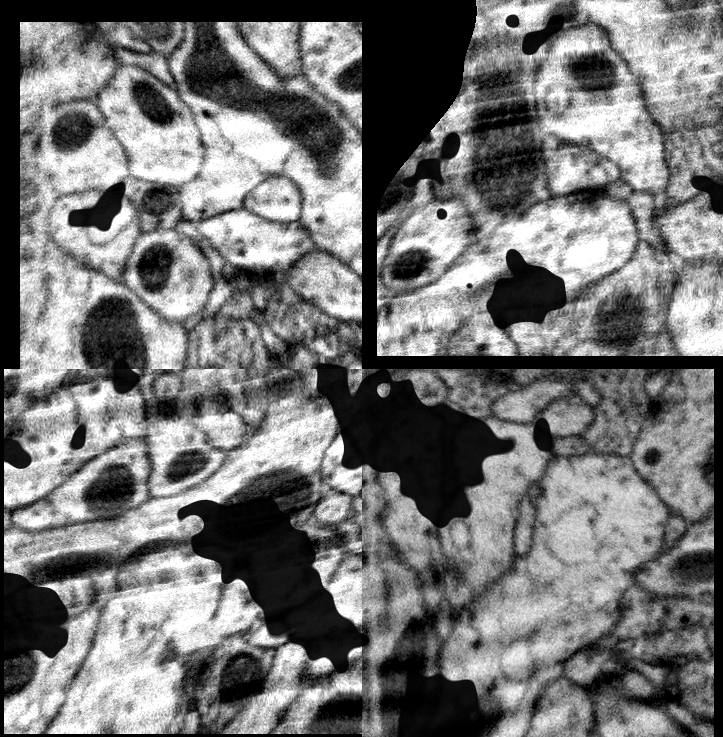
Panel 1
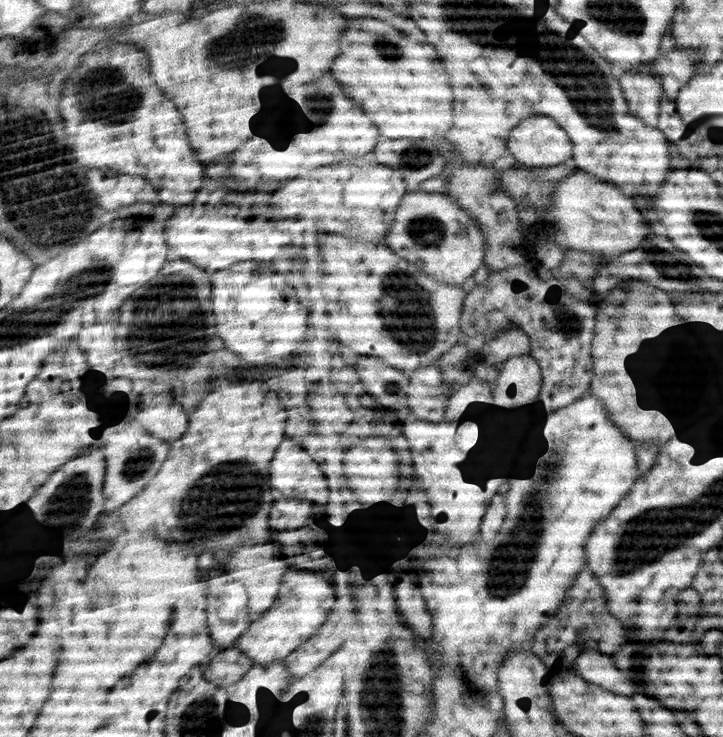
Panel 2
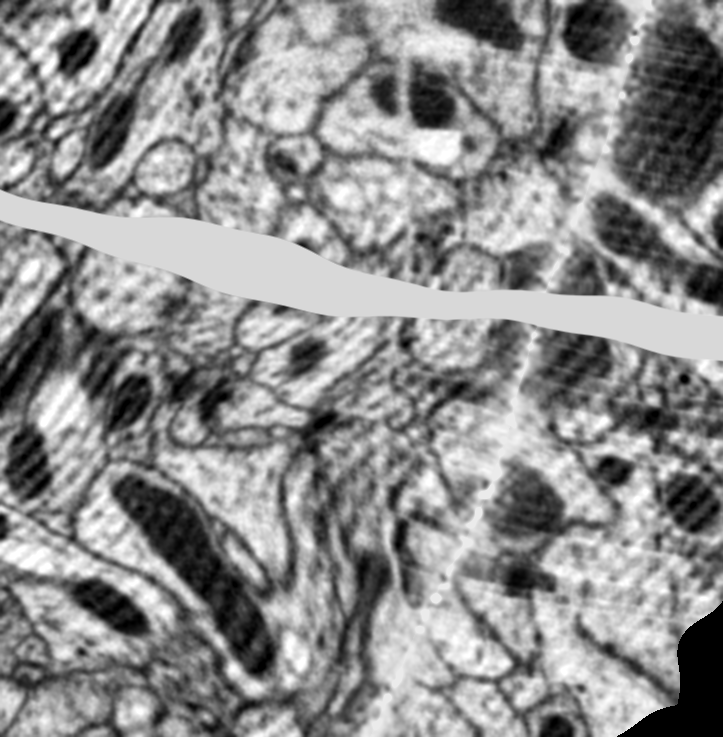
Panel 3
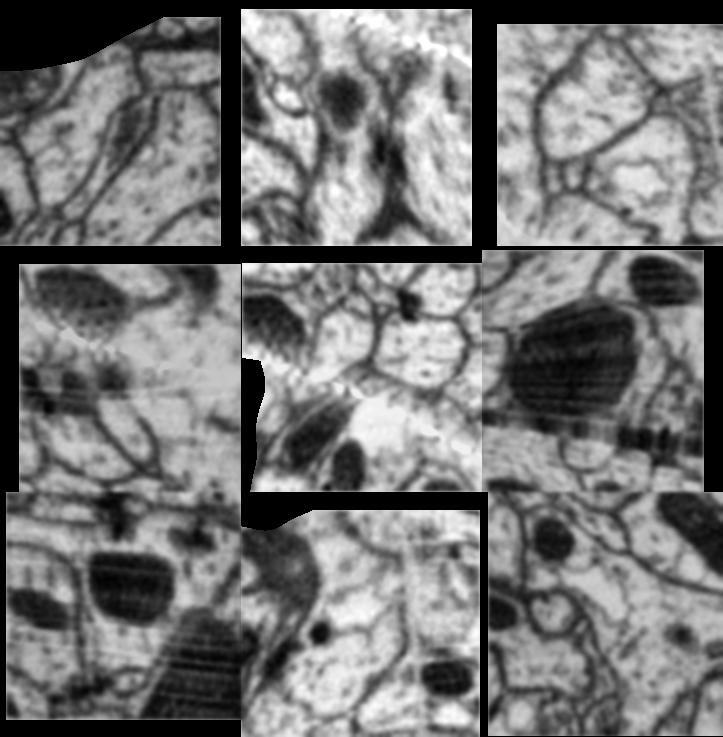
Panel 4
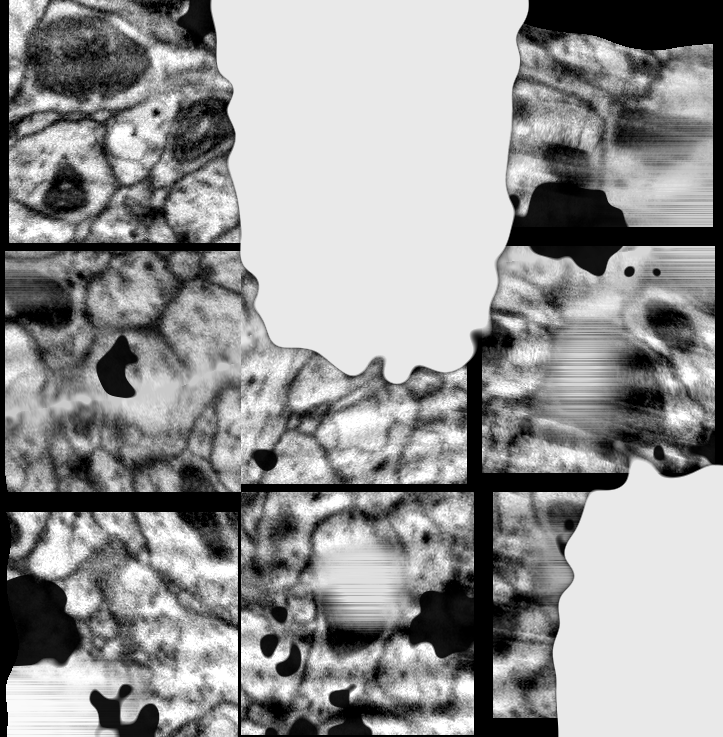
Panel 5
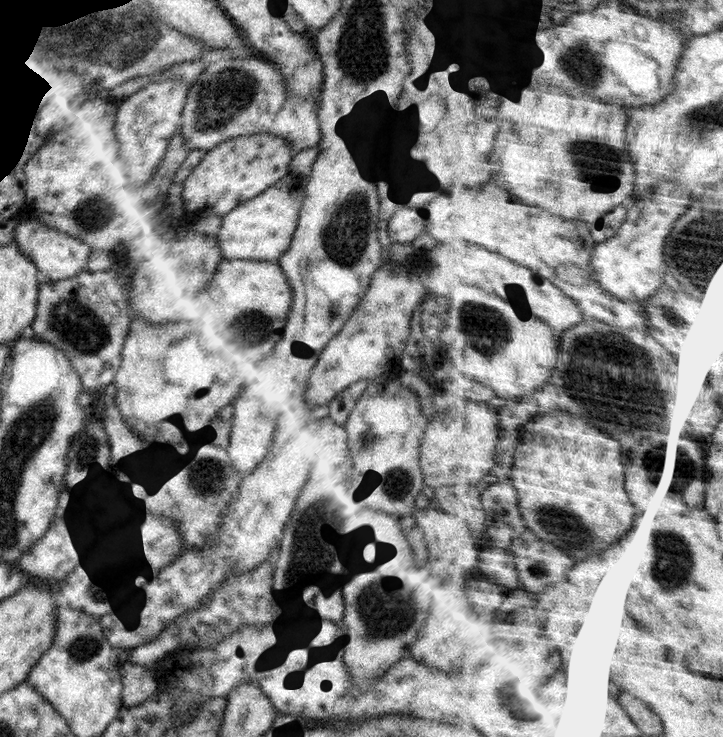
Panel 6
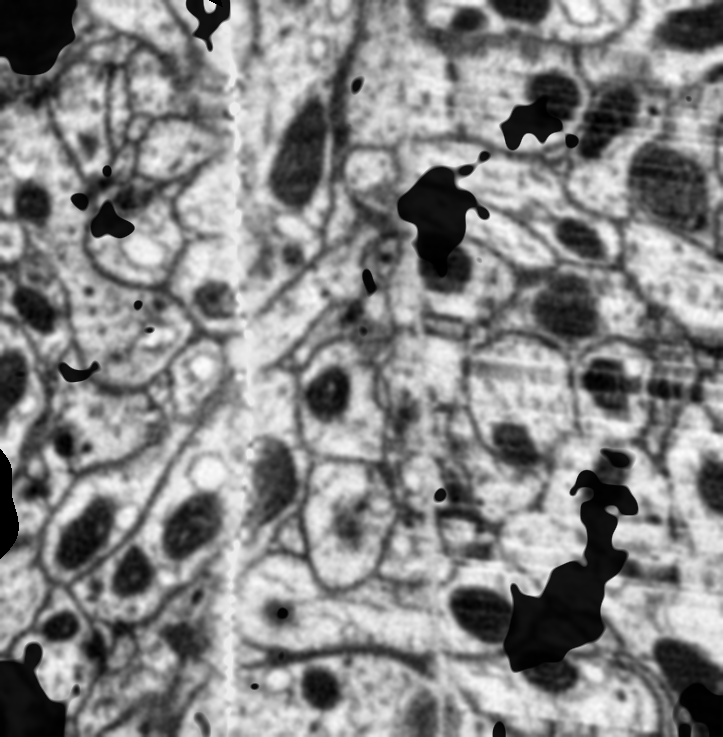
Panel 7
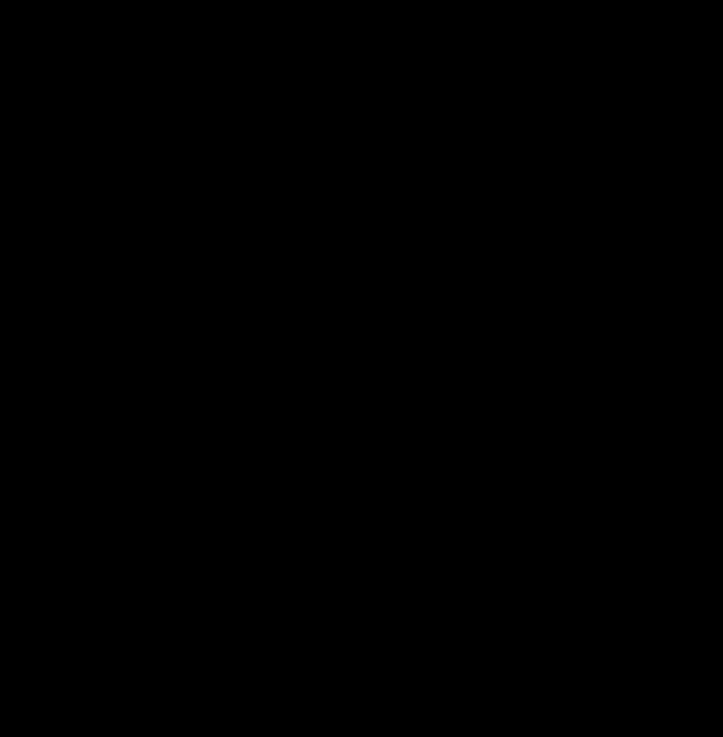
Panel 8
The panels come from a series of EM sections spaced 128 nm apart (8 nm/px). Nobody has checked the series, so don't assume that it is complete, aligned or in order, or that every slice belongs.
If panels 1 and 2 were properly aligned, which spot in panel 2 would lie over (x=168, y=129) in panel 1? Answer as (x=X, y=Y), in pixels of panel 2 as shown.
(x=422, y=78)

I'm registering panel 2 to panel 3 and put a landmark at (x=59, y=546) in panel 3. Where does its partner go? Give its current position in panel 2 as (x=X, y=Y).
(x=653, y=471)

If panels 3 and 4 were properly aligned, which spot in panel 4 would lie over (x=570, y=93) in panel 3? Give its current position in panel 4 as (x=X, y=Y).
(x=104, y=655)

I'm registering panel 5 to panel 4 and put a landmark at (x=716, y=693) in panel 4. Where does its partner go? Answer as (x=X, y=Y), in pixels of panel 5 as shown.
(x=215, y=735)

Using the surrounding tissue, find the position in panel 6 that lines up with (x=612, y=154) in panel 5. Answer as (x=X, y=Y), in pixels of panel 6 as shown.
(x=625, y=145)

